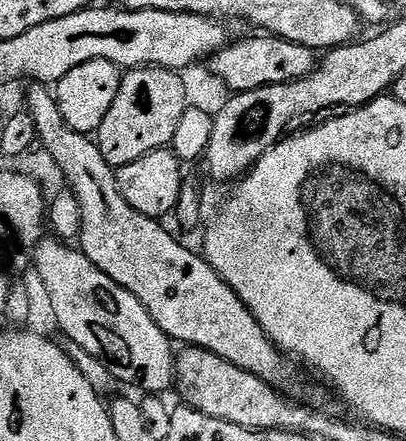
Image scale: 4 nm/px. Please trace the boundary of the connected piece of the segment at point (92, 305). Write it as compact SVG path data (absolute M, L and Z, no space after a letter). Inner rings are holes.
M44 238L38 243L38 249L34 252L33 271L38 271L37 279L43 288L46 289L46 299L48 301L49 311L54 311L54 320L58 323L58 328L79 348L82 352L87 352L94 360L99 360L112 375L118 380L123 380L126 384L131 384L134 388L139 388L142 394L166 394L166 391L173 389L176 384L176 348L169 336L164 334L164 330L160 330L160 326L156 326L156 322L152 322L152 314L148 314L148 310L144 310L144 306L132 294L128 294L128 290L124 290L124 286L120 286L115 277L111 275L105 267L88 262L88 258L77 248L69 243L63 242L57 238Z

